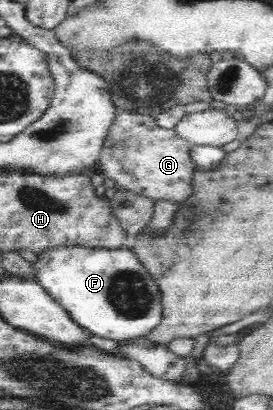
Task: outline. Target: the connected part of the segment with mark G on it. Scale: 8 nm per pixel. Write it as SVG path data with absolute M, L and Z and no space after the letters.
M115 107L114 120L97 163L101 174L112 178L119 190L142 194L155 201L169 198L178 203L190 194L190 176L196 170L190 161L192 148L174 129L160 128L155 117Z

